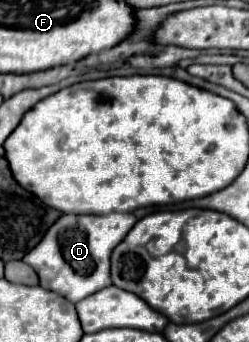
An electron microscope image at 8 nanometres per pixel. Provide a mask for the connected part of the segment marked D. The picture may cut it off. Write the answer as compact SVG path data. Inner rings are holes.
M132 213L108 215L60 215L46 231L46 237L26 253L24 261L38 273L40 287L66 297L72 303L108 287L110 281L110 253L126 237L138 219Z

